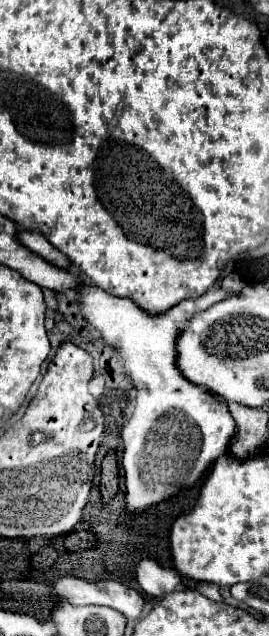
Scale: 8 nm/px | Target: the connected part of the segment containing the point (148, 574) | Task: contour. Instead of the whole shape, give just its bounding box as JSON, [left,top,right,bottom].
[136,559,182,599]

